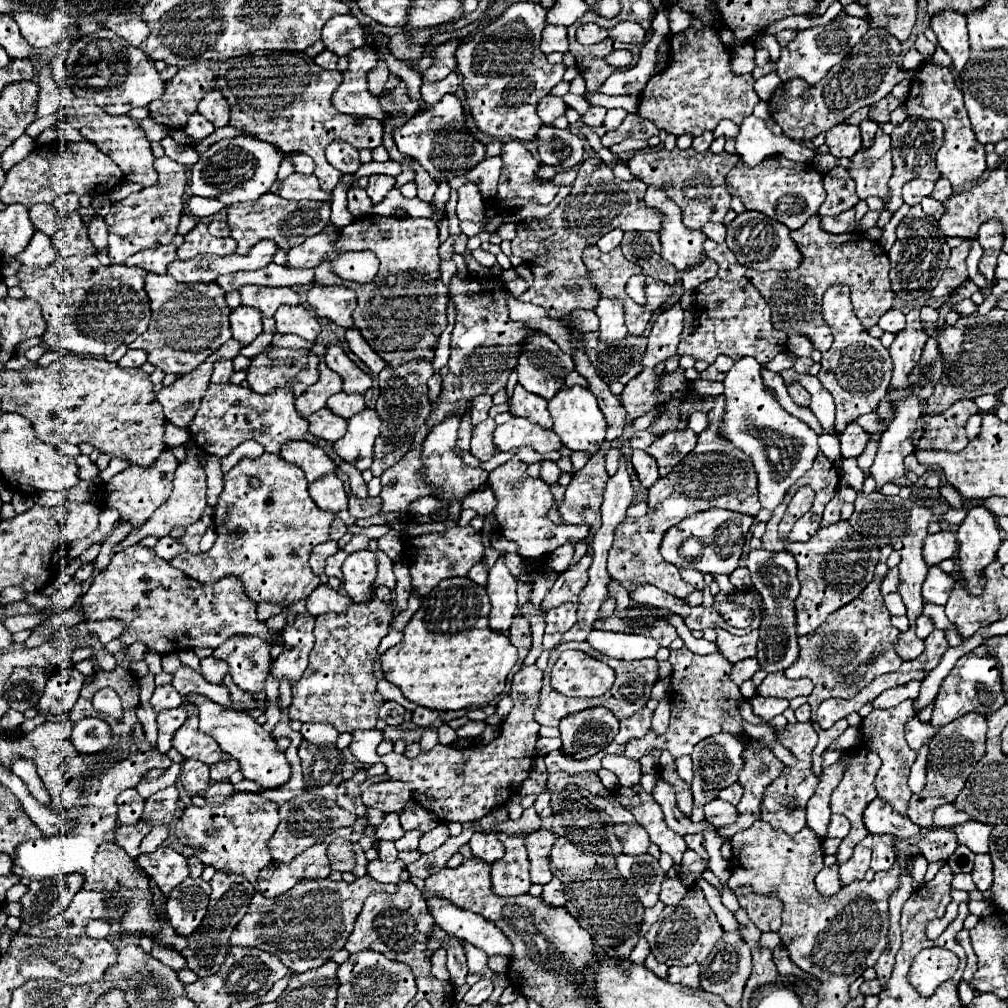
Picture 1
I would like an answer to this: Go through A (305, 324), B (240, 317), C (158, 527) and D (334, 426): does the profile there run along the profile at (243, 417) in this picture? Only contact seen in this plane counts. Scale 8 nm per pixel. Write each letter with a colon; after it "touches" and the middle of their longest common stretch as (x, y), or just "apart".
A: apart
B: apart
C: touches (197, 446)
D: touches (308, 427)

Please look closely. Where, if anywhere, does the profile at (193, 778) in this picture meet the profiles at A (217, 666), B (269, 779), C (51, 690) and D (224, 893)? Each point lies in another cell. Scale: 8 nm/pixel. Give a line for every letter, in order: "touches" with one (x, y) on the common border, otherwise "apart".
A: apart
B: apart
C: apart
D: apart

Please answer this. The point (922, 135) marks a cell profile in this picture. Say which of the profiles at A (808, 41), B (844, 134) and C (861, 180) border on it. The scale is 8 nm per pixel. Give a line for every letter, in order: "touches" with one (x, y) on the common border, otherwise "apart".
A: apart
B: apart
C: touches (892, 169)

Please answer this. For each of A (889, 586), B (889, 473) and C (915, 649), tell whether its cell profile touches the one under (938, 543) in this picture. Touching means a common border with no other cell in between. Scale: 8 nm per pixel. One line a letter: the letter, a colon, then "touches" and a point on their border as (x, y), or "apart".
A: apart
B: apart
C: touches (922, 551)

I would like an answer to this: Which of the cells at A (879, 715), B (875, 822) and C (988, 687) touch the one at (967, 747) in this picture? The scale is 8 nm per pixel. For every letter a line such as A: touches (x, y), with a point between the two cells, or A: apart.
A: touches (908, 804)
B: touches (914, 823)
C: touches (964, 715)

